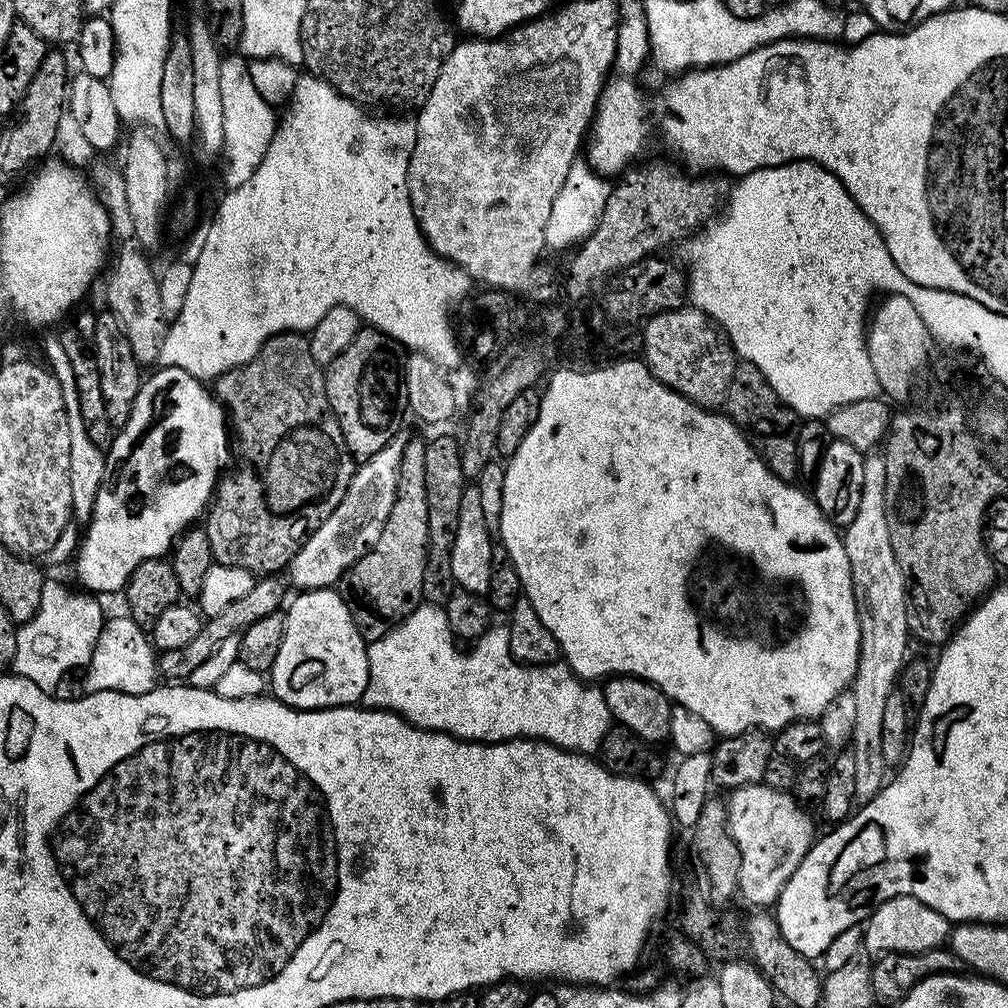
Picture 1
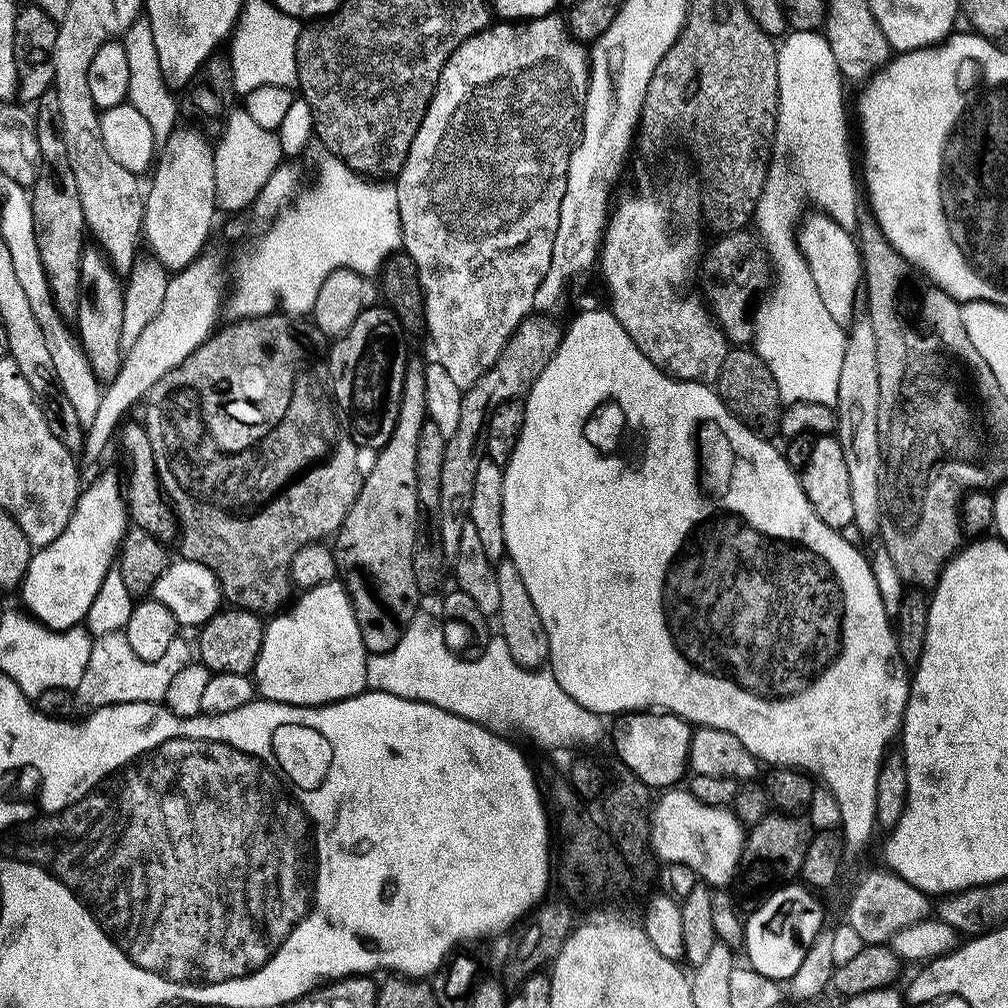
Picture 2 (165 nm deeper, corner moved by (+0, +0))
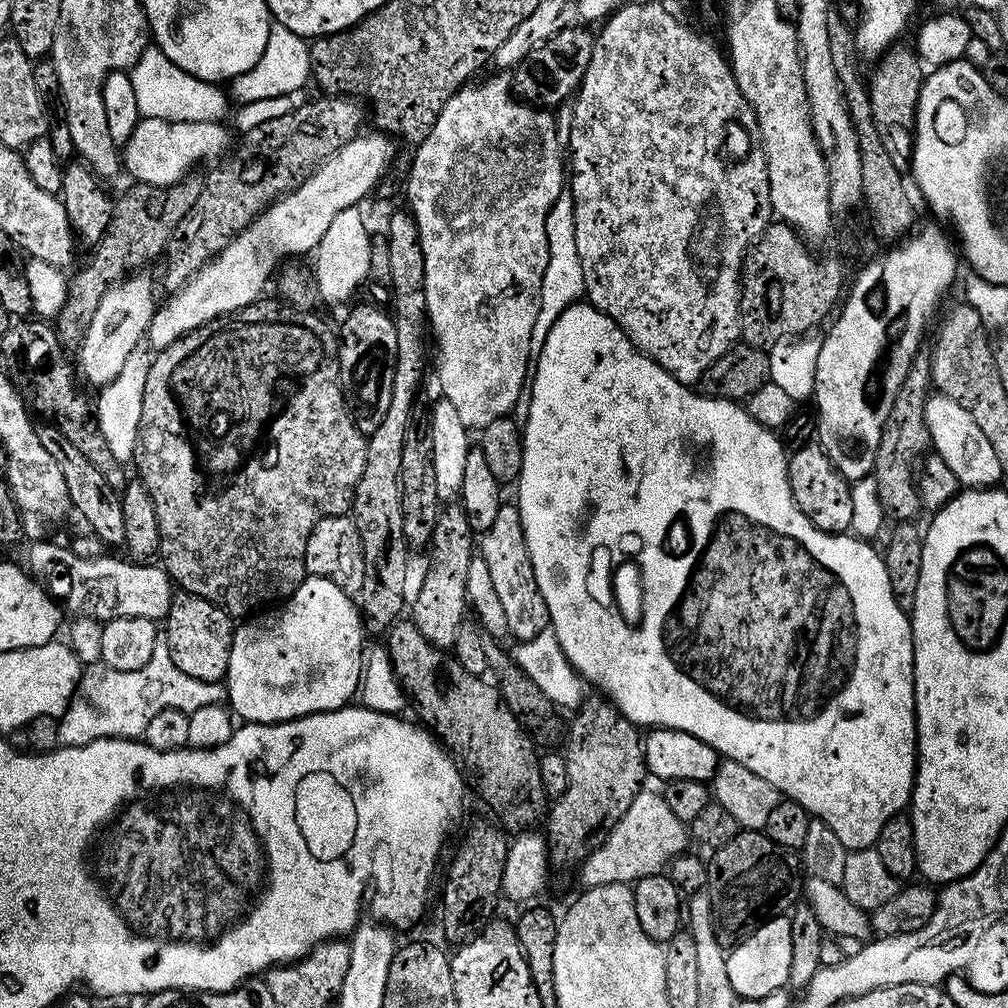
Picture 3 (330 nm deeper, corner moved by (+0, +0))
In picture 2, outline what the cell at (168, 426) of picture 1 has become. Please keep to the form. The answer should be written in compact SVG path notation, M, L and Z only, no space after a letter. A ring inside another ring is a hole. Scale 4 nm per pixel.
M108 472L105 476L98 477L89 488L87 485L81 491L66 530L62 530L62 534L58 534L58 538L54 538L54 542L50 542L45 548L36 548L33 551L32 561L18 589L18 595L24 599L25 606L23 607L40 623L56 632L77 627L90 610L90 604L94 602L95 595L98 594L107 572L114 566L120 543L124 541L124 533L129 527L128 505L125 493L122 491L121 481L119 484L115 474Z

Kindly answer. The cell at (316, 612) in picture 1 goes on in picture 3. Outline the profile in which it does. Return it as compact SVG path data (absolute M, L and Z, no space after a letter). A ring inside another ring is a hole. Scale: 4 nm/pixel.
M305 575L298 590L294 590L294 594L277 608L280 608L277 612L261 611L236 628L226 677L226 700L231 711L244 722L280 724L284 720L312 716L315 712L334 712L345 707L351 701L348 699L357 695L361 685L362 657L366 652L362 612L353 597L347 596L326 578Z

